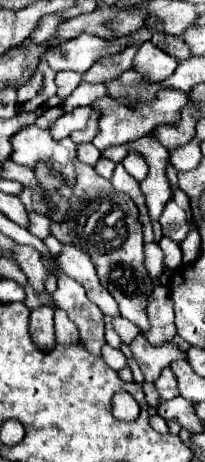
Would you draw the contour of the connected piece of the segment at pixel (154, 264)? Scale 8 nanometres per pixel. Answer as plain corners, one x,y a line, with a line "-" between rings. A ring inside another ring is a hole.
144,243
144,265
152,277
152,281
158,281
158,275
164,271
164,255
158,243

